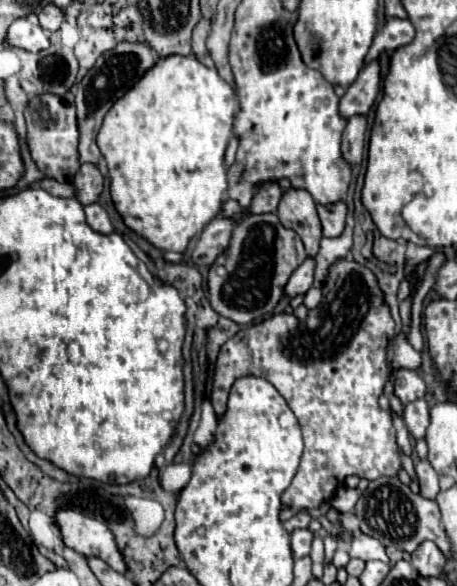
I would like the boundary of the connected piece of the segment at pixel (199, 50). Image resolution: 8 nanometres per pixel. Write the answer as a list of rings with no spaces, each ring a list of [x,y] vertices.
[[[203,18],[203,20],[195,26],[195,30],[193,30],[193,54],[195,54],[201,62],[205,62],[205,64],[211,66],[213,62],[211,62],[209,52],[207,52],[207,48],[205,48],[205,40],[207,40],[207,36],[209,36],[209,28],[211,28],[211,24],[209,24],[207,18]]]

